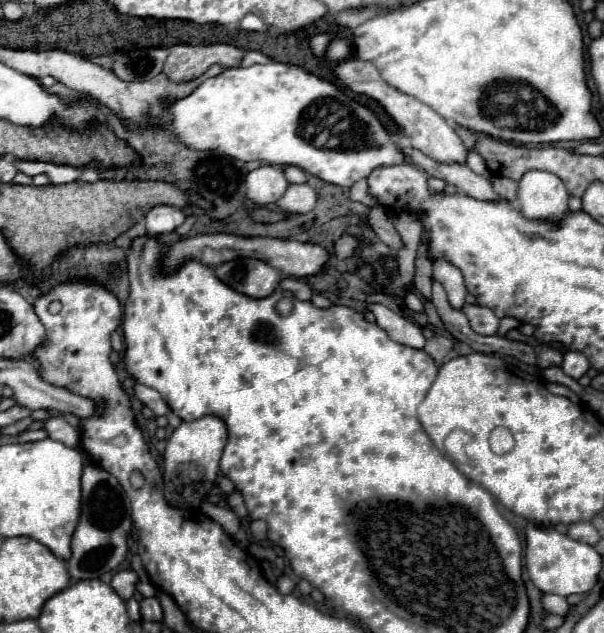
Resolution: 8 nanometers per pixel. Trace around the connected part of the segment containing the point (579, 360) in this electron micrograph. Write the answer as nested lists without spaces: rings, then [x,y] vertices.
[[[566,352],[564,354],[564,362],[562,362],[562,370],[568,374],[568,376],[572,376],[572,378],[580,378],[580,376],[584,376],[586,374],[586,370],[588,370],[588,358],[584,358],[584,354],[580,354],[580,352]]]

